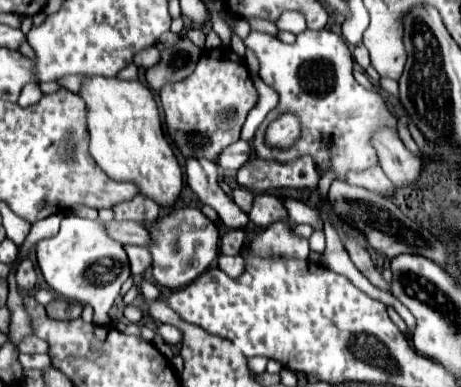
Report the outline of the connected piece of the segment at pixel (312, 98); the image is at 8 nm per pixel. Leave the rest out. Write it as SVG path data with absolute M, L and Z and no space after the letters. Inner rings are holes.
M305 29L297 35L293 45L281 43L269 33L251 31L245 45L259 57L259 77L279 93L277 107L265 117L253 137L253 151L259 159L291 163L309 155L317 167L317 173L335 173L335 179L345 181L349 171L365 171L377 165L377 151L371 147L371 135L381 129L397 129L397 119L387 109L381 95L365 89L353 77L353 55L347 43L329 29L311 31ZM291 111L303 123L303 133L297 147L279 151L263 145L267 125L281 113Z

